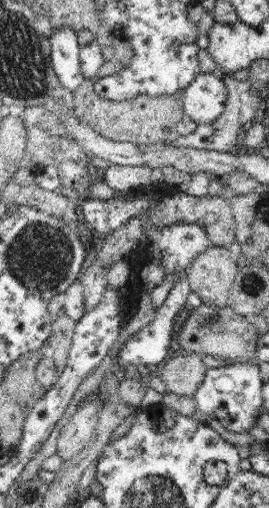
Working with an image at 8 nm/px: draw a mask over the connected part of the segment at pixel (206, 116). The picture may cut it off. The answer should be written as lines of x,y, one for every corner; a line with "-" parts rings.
200,74
184,93
184,115
197,125
209,125
223,113
229,91
222,79
212,74

